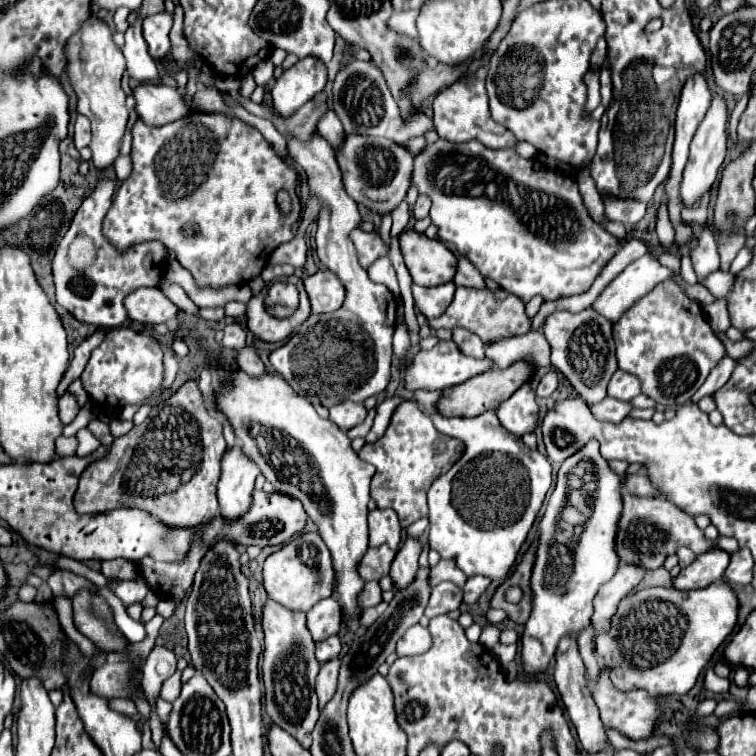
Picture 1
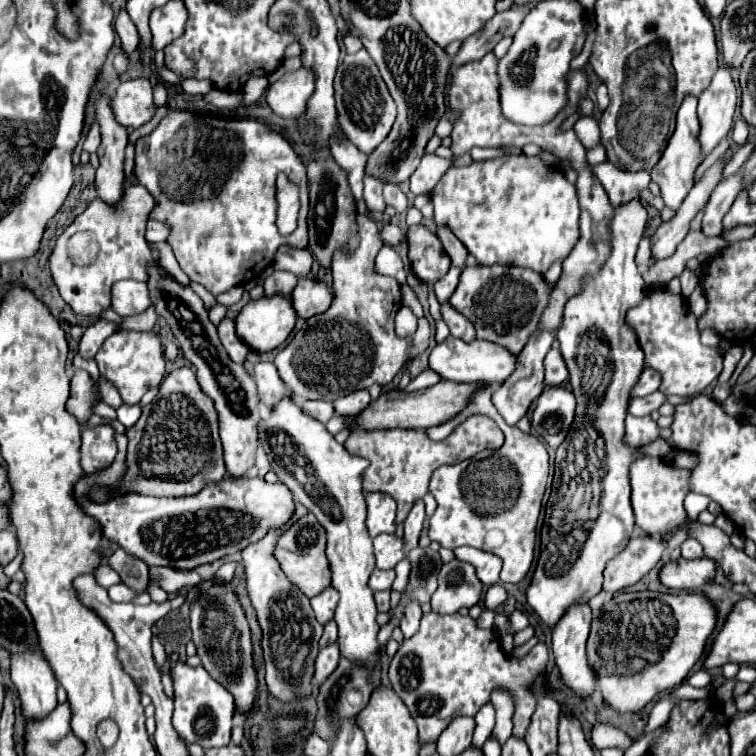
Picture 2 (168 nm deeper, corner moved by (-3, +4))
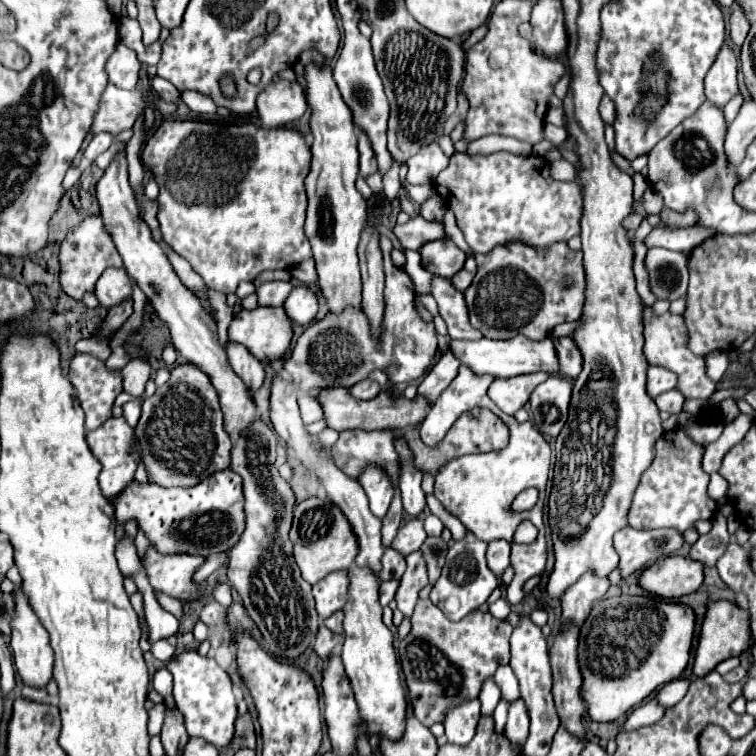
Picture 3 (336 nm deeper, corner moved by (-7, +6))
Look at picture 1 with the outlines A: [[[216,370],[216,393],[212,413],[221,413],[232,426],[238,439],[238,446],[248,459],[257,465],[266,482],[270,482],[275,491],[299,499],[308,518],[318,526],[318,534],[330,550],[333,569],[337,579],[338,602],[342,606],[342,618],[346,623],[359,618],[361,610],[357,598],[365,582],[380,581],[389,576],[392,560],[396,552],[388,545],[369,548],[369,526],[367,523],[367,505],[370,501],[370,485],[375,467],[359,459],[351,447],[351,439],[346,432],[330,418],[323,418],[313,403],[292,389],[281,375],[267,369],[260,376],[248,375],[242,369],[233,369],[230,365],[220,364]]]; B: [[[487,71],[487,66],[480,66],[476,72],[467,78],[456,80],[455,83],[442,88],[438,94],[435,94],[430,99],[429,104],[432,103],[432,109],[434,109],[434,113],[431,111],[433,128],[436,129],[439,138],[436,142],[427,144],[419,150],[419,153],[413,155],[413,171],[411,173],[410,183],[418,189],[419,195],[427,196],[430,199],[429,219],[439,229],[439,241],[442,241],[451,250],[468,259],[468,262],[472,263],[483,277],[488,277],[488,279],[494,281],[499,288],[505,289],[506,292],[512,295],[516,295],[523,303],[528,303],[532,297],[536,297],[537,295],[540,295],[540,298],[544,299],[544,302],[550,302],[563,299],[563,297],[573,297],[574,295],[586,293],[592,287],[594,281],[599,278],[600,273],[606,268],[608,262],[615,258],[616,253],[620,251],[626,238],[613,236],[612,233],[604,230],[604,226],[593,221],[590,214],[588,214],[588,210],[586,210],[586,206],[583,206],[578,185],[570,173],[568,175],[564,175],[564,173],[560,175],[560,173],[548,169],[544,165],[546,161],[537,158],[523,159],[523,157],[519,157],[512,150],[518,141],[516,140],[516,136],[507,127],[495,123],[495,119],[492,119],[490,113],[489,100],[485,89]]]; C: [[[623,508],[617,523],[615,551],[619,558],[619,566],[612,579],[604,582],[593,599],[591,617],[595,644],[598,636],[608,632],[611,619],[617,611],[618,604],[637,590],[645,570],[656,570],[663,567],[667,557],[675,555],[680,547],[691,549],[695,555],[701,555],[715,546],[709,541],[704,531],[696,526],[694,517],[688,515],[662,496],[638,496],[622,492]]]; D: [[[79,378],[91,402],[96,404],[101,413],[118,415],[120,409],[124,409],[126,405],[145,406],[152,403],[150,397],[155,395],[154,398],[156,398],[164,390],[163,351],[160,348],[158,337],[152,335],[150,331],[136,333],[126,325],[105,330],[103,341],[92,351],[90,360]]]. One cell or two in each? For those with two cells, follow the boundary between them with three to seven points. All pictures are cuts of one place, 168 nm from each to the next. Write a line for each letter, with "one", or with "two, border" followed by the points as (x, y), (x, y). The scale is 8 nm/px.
A: two, border (368, 547), (356, 565), (356, 571), (364, 582)
B: two, border (439, 138), (446, 138), (453, 142), (462, 142), (474, 138), (492, 149), (512, 148)
C: two, border (619, 566), (625, 563), (634, 563), (645, 569)
D: one

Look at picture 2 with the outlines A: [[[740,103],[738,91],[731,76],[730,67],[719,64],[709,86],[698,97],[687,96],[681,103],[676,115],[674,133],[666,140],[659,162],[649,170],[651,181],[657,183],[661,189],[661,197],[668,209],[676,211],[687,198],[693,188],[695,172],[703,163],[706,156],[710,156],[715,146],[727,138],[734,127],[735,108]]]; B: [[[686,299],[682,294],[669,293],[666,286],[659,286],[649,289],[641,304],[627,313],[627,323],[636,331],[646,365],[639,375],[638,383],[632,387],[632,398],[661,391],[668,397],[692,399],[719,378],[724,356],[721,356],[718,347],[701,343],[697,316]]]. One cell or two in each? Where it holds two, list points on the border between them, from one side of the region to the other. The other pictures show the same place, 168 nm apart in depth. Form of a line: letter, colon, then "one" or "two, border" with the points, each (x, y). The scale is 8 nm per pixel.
A: two, border (698, 97), (697, 115), (700, 126), (698, 140), (701, 151), (705, 156)
B: two, border (646, 366), (654, 368), (661, 375), (658, 390)

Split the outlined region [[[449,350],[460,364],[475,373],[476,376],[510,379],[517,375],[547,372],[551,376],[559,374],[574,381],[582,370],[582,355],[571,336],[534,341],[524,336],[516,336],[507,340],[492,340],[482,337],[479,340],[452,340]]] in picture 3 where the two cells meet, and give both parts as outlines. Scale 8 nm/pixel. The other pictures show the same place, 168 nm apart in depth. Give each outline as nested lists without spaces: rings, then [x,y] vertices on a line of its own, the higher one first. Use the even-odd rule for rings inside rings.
[[[516,336],[507,340],[492,340],[482,337],[479,340],[452,340],[449,350],[460,364],[475,373],[476,376],[510,379],[517,375],[547,372],[551,376],[558,374],[558,359],[551,338],[534,341],[524,336]]]
[[[571,336],[557,338],[554,347],[558,359],[558,374],[574,381],[582,370],[582,355]]]

